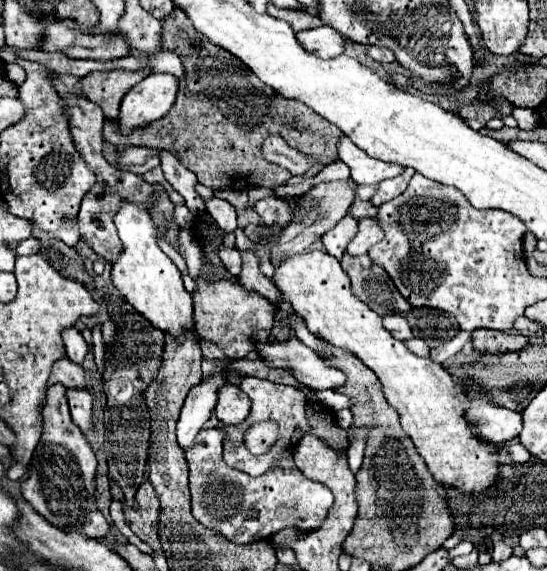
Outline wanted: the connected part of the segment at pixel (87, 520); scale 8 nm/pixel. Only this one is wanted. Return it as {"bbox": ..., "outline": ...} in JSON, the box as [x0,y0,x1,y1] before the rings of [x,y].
{"bbox":[21,384,109,538],"outline":[[[55,384],[47,388],[45,406],[41,412],[41,424],[43,424],[43,434],[31,460],[31,474],[21,484],[21,492],[25,500],[57,528],[81,532],[91,538],[103,538],[109,532],[109,524],[105,516],[97,510],[97,500],[95,500],[97,458],[91,446],[87,444],[83,432],[71,420],[65,398],[65,386]]]}

